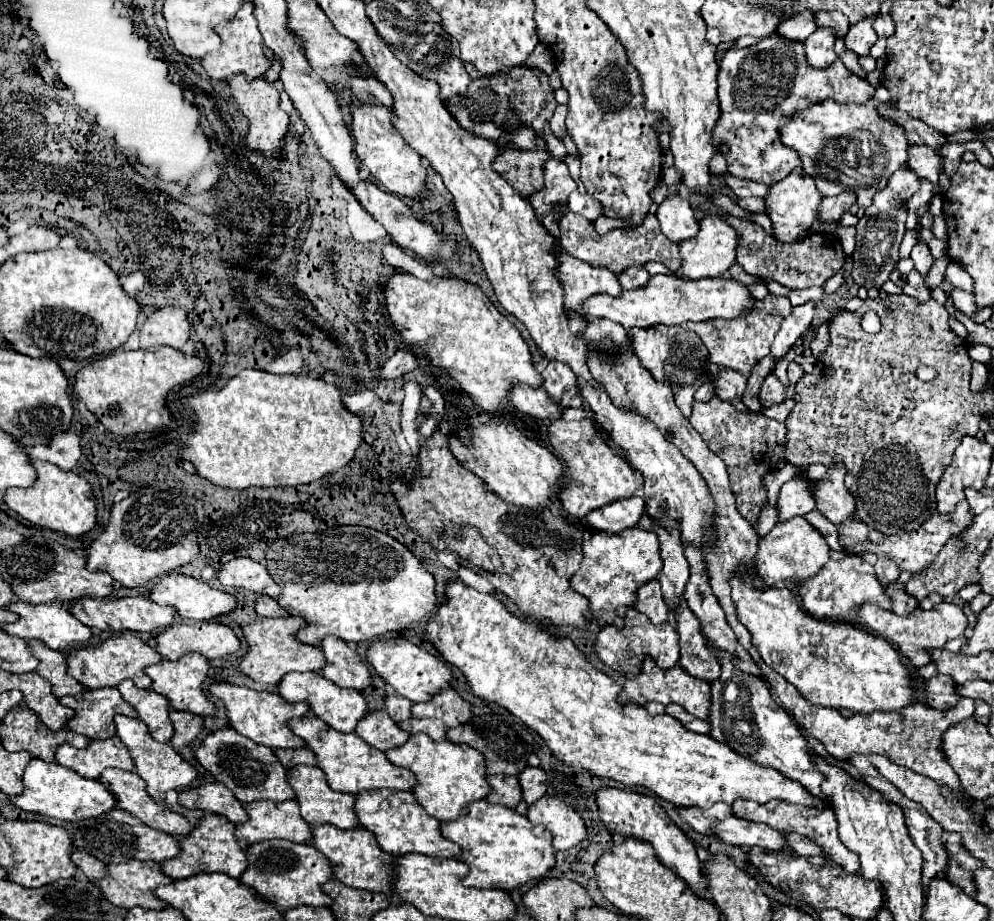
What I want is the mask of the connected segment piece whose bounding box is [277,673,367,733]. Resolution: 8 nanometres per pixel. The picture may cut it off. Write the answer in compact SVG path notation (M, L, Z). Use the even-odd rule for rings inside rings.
M287 673L279 681L277 693L287 703L305 701L321 721L325 721L331 729L345 731L345 733L351 733L355 729L357 721L367 713L367 701L359 691L355 691L355 689L339 689L331 681L325 681L325 677L321 677L319 673Z

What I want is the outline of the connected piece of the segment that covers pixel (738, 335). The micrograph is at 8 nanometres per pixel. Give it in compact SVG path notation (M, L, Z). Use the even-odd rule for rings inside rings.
M771 295L765 301L757 301L757 305L751 311L745 311L735 319L729 319L729 321L727 319L713 319L713 321L701 321L701 323L687 323L685 327L699 335L699 339L703 341L703 345L709 351L711 363L735 369L747 377L747 373L751 373L751 369L759 363L759 359L769 355L773 337L785 317L785 313L779 307L773 307L773 311L769 311L769 307L765 307L765 303L779 305L779 303L789 303L789 299L787 297L773 299L773 295Z

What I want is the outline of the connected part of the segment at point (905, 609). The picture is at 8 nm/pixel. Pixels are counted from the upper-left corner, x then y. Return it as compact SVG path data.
M893 583L891 589L887 591L889 597L891 597L891 591L893 591L893 597L895 597L895 603L893 603L893 611L895 613L909 613L909 611L913 611L917 607L917 599L911 597L911 595L907 595L905 589L903 589L903 585Z

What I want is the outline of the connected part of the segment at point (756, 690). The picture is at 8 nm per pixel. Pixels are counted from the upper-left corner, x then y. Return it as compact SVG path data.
M715 649L715 655L721 663L723 673L717 681L711 683L709 735L715 741L727 743L735 753L749 757L753 763L777 769L781 775L799 775L799 783L811 795L823 799L821 783L825 781L825 777L813 767L811 751L807 747L805 737L801 735L789 713L781 709L781 705L771 697L767 683L755 675L737 671L729 659L729 653L719 653L719 649Z

